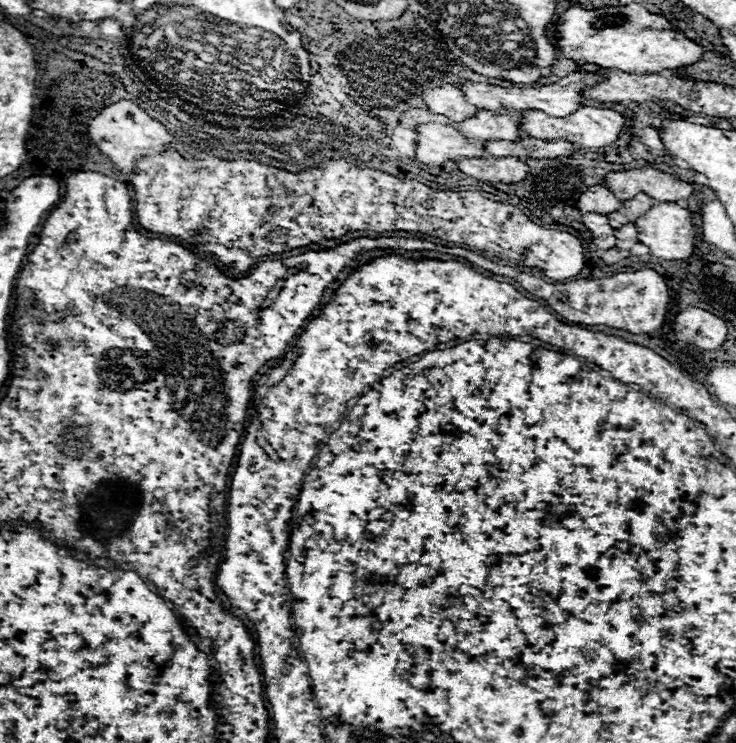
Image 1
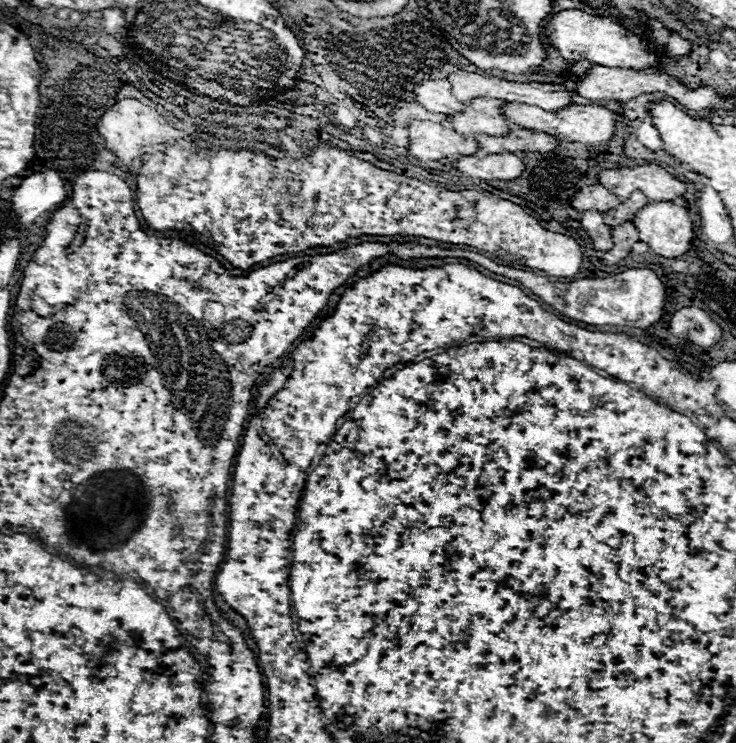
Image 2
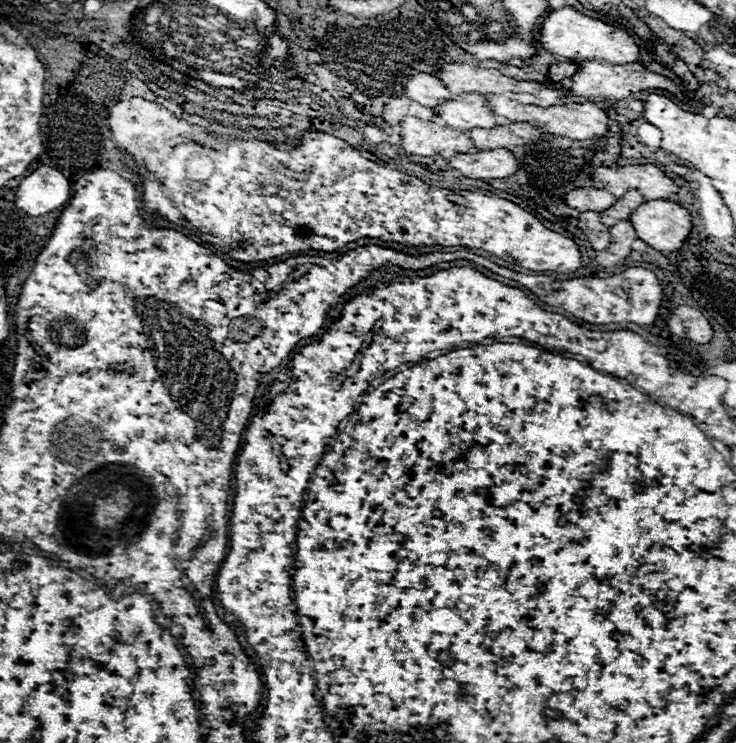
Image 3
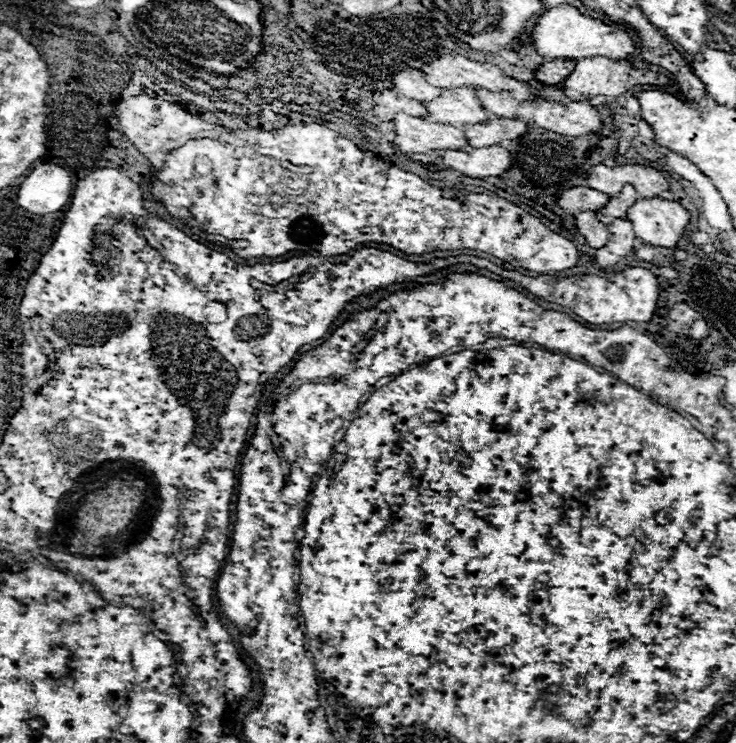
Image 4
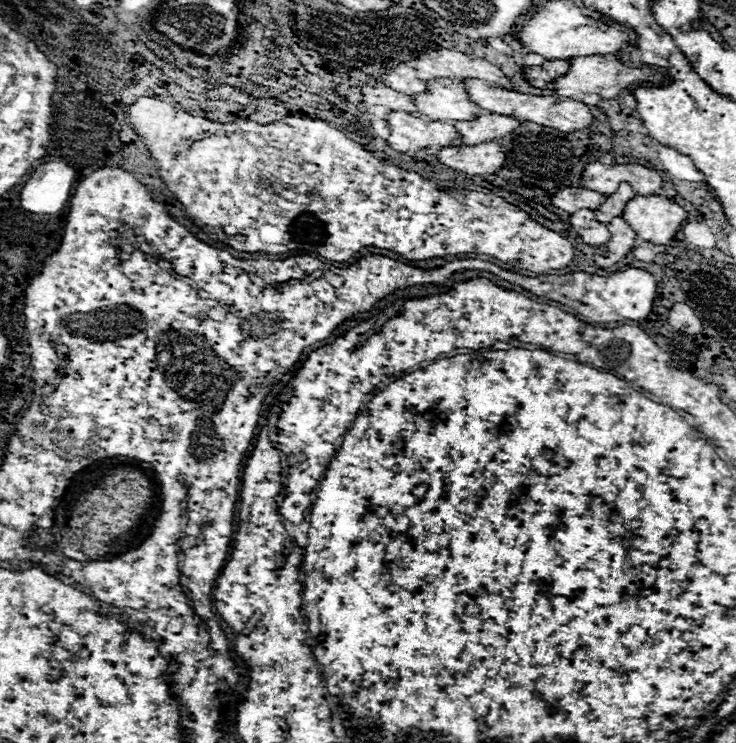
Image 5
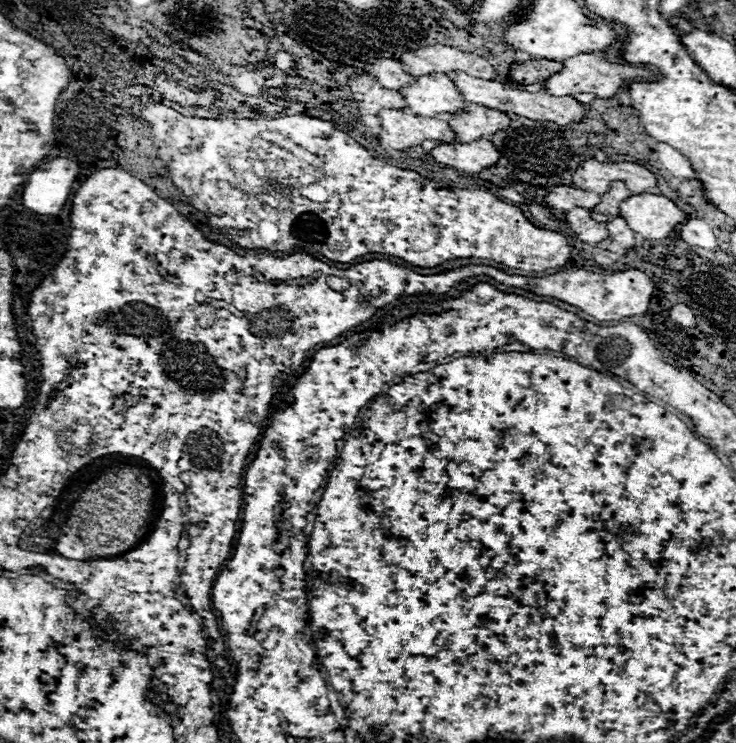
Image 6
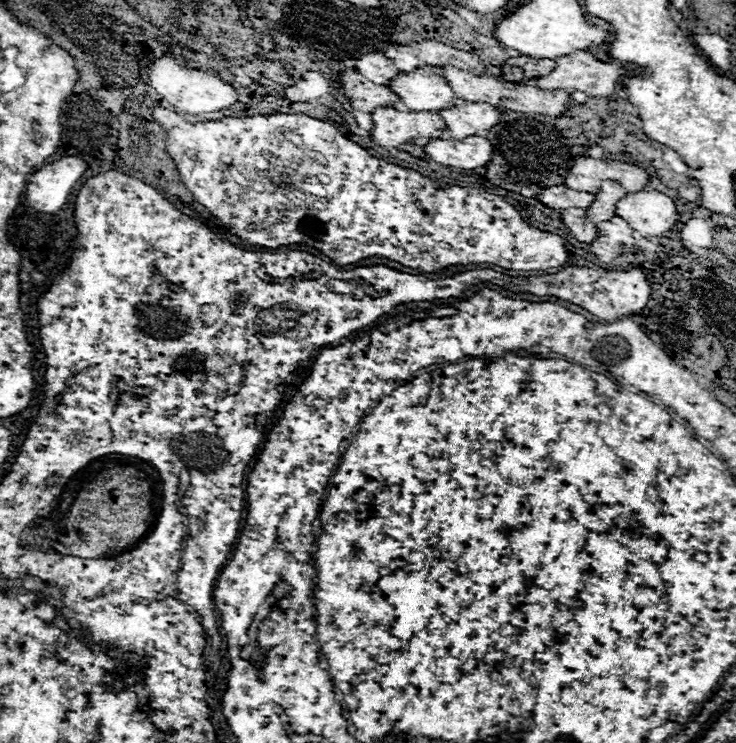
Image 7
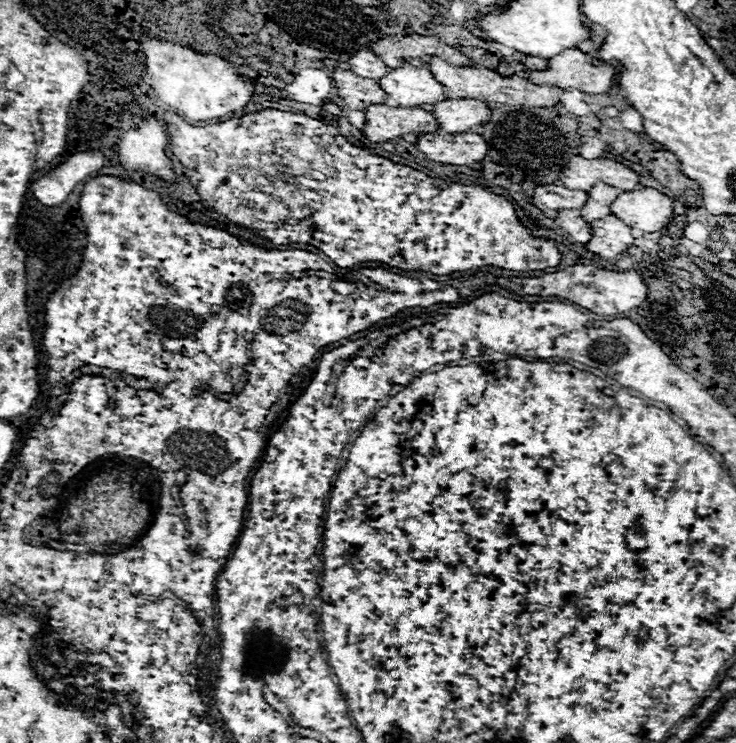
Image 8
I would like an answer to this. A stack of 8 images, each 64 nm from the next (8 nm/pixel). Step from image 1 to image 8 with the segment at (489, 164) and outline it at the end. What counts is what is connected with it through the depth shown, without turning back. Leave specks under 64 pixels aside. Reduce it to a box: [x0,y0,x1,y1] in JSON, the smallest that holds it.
[418,132,488,166]

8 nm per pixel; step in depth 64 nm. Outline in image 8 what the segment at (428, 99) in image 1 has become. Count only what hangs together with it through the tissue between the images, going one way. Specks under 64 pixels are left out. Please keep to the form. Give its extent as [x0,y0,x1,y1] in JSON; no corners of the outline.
[348,50,392,82]

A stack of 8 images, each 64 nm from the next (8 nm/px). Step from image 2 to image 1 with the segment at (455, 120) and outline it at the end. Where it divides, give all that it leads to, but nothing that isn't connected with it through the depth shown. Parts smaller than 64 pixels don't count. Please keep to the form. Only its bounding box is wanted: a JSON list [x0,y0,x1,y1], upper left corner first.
[458,110,520,140]

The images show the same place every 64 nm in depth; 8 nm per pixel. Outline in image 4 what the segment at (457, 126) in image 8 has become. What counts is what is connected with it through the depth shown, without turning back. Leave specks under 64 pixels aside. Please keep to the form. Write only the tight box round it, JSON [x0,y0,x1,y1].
[464,118,528,148]

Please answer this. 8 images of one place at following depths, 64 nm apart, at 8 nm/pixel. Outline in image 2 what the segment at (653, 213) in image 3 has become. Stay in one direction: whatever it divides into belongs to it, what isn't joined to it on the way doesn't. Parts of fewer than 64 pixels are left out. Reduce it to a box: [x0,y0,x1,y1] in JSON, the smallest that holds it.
[632,202,692,258]

